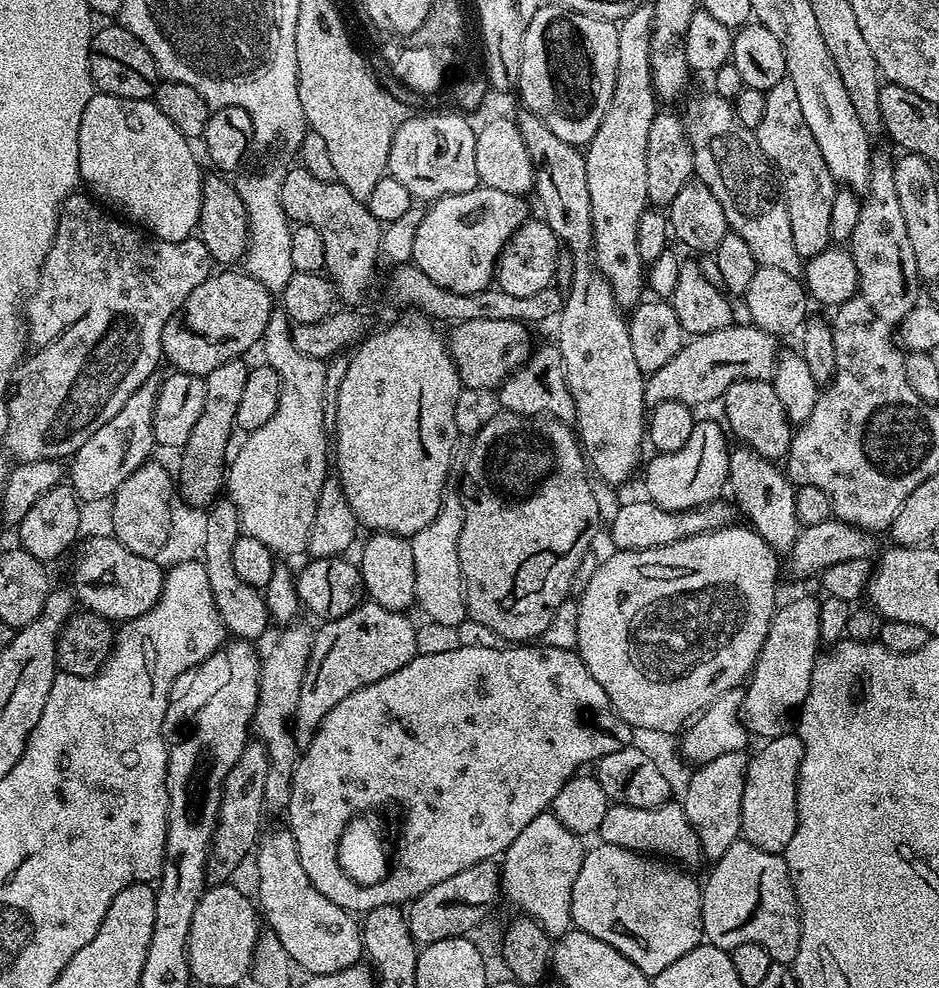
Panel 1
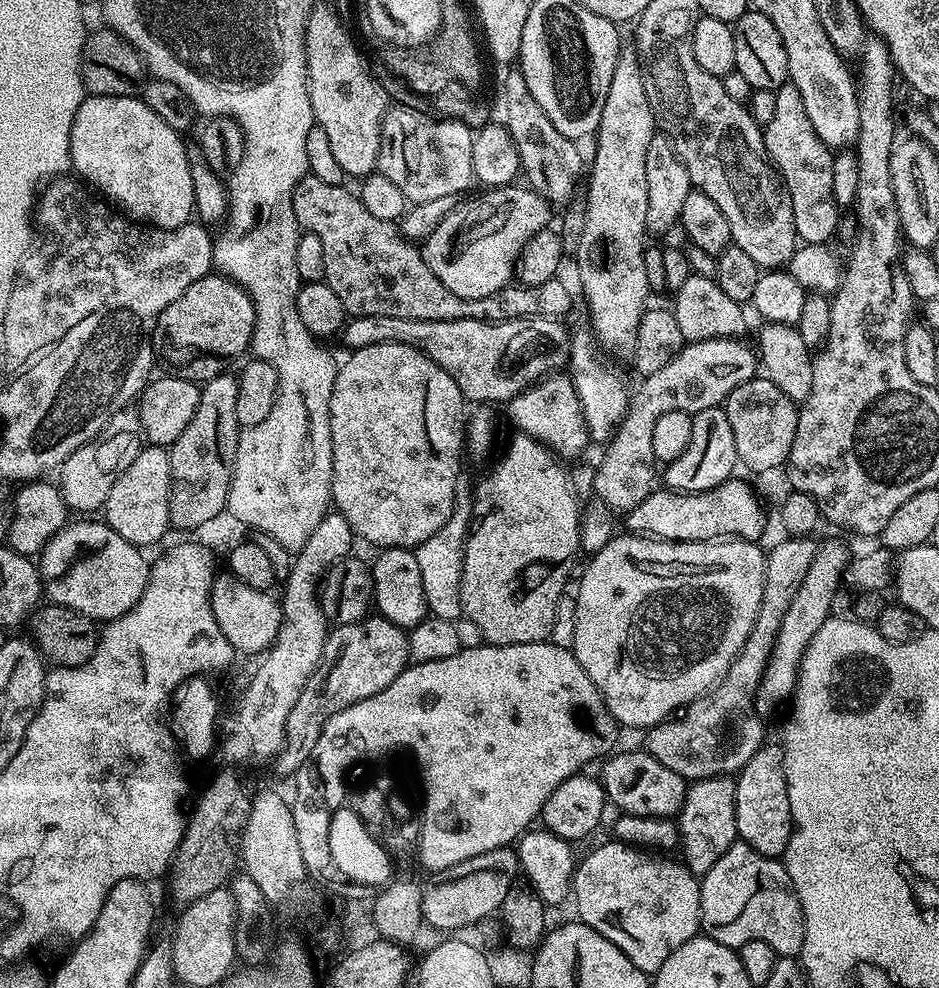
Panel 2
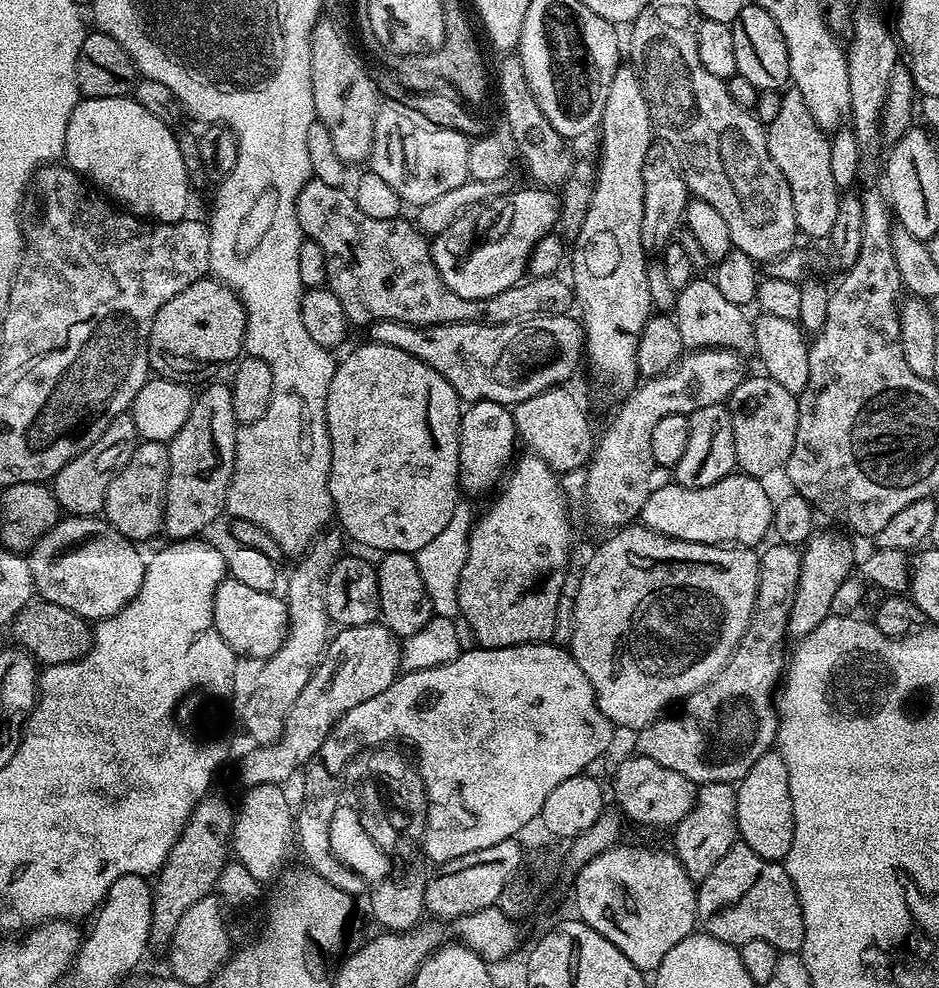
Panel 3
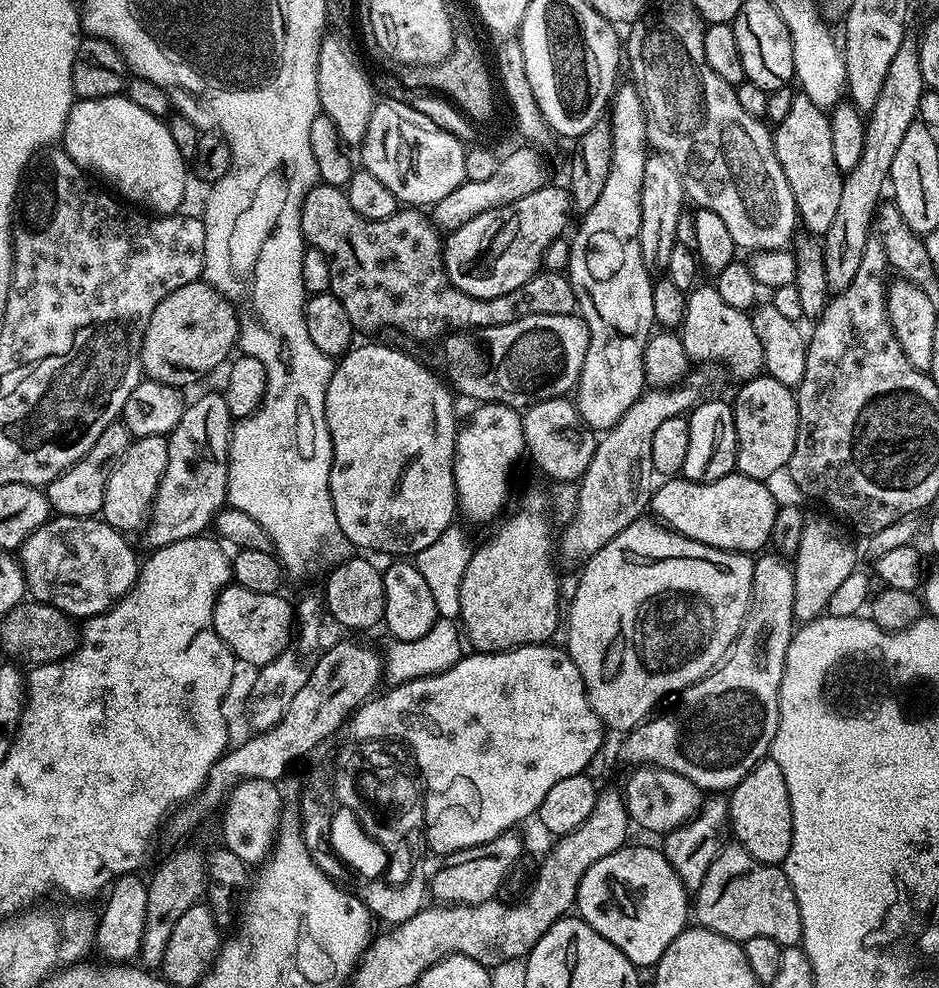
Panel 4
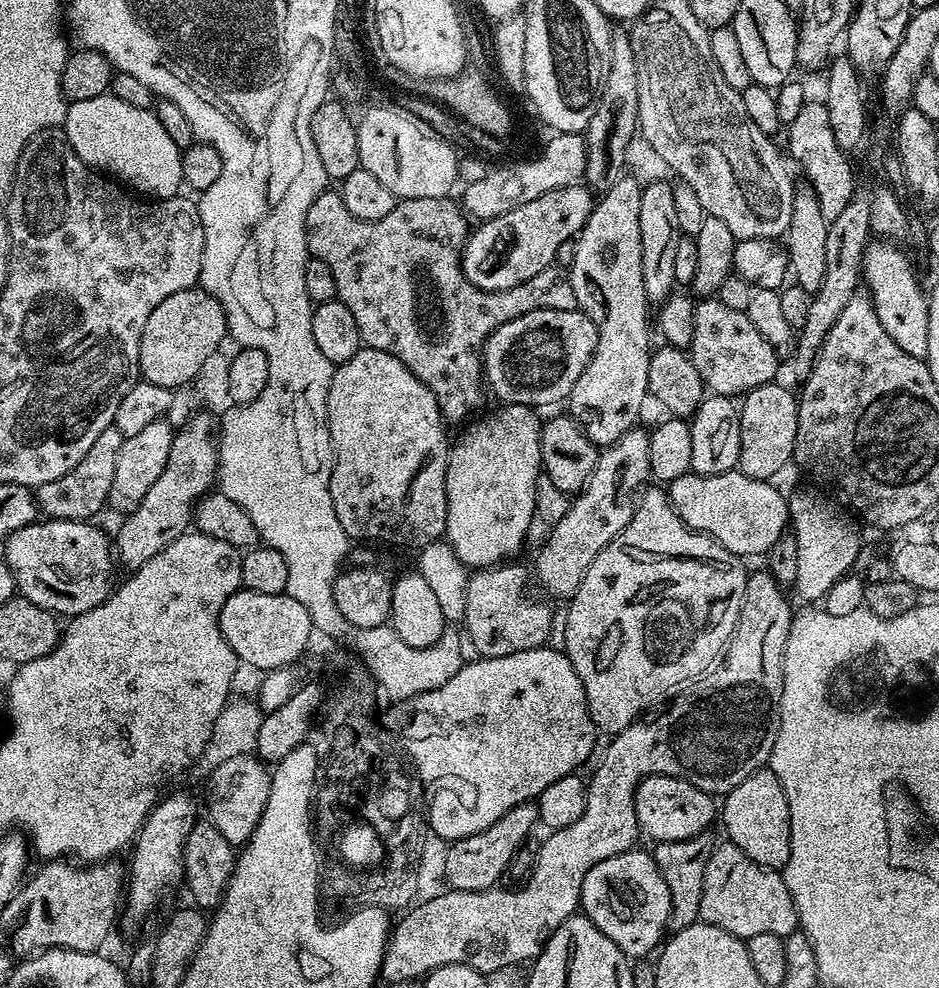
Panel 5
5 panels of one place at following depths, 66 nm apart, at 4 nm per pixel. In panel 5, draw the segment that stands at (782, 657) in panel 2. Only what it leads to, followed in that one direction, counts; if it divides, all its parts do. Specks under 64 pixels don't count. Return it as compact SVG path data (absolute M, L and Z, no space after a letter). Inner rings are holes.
M796 492L787 497L790 531L798 546L798 578L794 591L804 600L823 601L830 588L849 575L862 545L855 526L844 517L845 509L832 500L812 492Z

